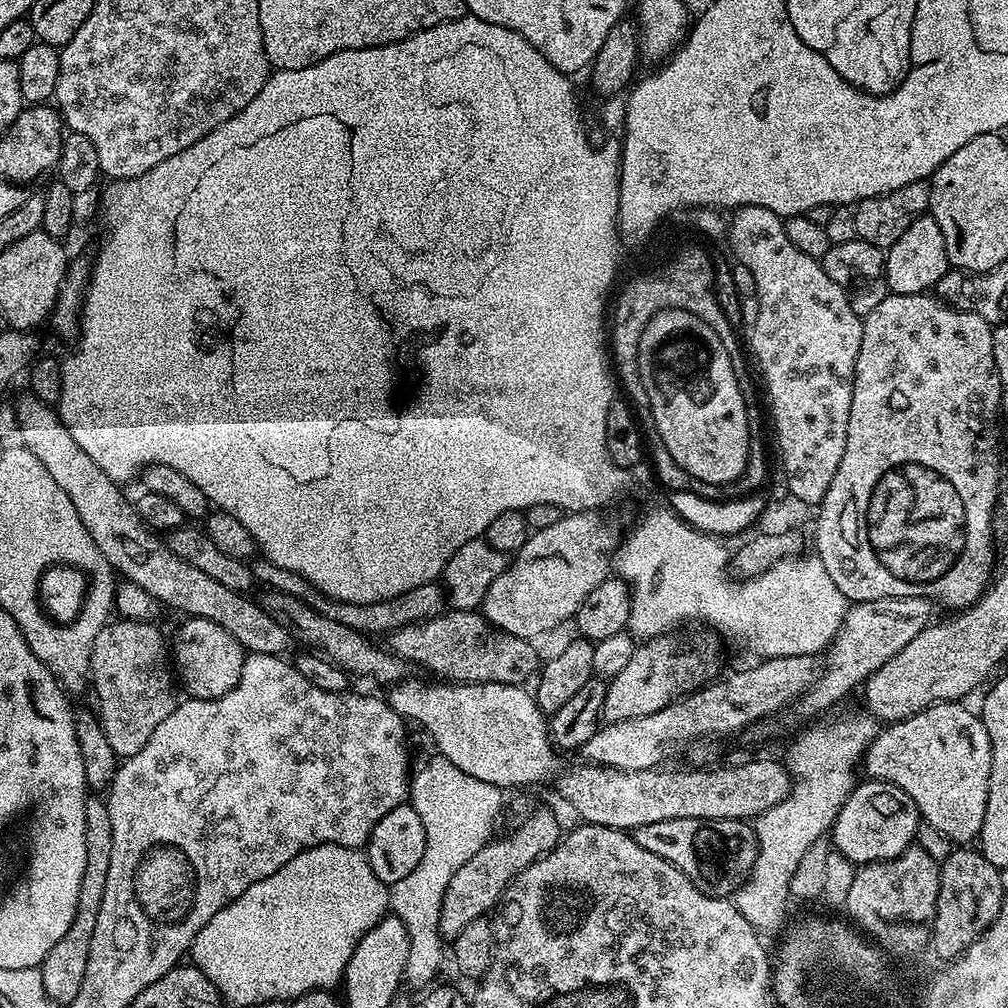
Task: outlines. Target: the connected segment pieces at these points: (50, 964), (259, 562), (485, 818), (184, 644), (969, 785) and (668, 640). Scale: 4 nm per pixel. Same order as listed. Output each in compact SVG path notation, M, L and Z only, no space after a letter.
M100 794L89 795L86 799L86 870L82 873L82 886L78 890L74 922L70 922L70 930L62 934L62 939L54 944L54 950L46 954L44 963L39 967L45 992L58 1006L74 1002L78 990L82 990L82 978L86 978L86 962L90 962L90 938L94 938L98 910L102 910L102 893L106 891L106 870L110 870L110 849L113 843L108 801Z
M256 558L251 561L252 578L257 585L265 584L265 589L282 594L290 594L290 598L298 598L306 602L318 614L326 614L334 622L342 622L342 626L350 626L350 630L361 632L369 638L380 638L385 634L396 632L402 626L410 626L418 622L426 622L435 616L441 616L446 611L446 592L439 583L433 582L414 586L414 590L406 590L394 598L386 598L382 602L370 602L369 604L355 604L354 602L342 602L322 594L302 574L294 574L294 570L282 570L282 566L274 566L274 562L263 558Z
M435 758L420 773L410 780L410 803L418 810L418 818L422 818L422 826L426 826L426 854L422 854L422 862L406 874L398 883L390 888L390 912L406 926L410 938L410 954L404 971L407 983L424 990L433 983L432 979L440 972L444 964L444 947L446 941L442 935L442 917L444 915L444 895L450 886L450 878L458 874L459 868L474 858L482 846L493 839L496 819L500 816L500 807L504 804L505 793L490 782L478 782L478 778L470 778L470 774L462 774L458 766L449 760Z
M197 616L185 619L185 624L176 632L176 644L171 645L170 656L174 661L174 672L184 683L189 697L197 700L217 700L222 694L230 694L242 678L245 650L231 634L222 630L218 622L210 622Z
M960 702L932 704L910 718L881 727L864 751L862 761L863 771L865 768L871 779L898 786L898 790L906 790L920 811L921 821L956 846L971 845L979 837L986 814L992 769L992 747L983 719L964 706Z
M676 634L653 636L643 643L636 647L634 654L630 654L630 662L626 662L625 668L607 681L600 711L605 724L654 714L654 710L662 710L673 700L709 683L717 675L715 654L708 648L692 648L688 652Z

